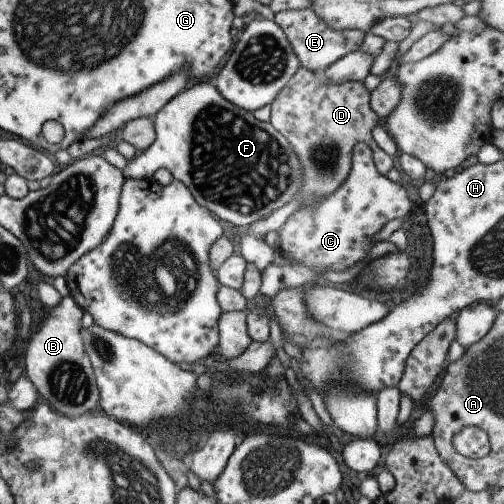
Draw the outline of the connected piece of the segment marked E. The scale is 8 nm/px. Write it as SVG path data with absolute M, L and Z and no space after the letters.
M310 7L277 12L274 21L288 38L301 67L318 74L322 74L346 54L358 51L364 42L364 31L332 30Z

